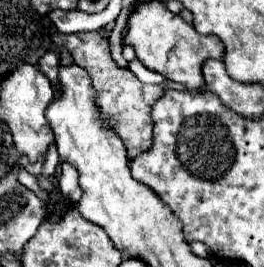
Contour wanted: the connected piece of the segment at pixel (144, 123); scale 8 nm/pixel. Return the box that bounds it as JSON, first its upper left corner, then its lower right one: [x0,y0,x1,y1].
[67,29,165,161]

